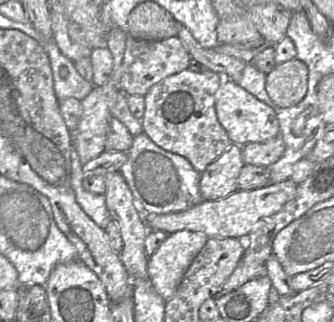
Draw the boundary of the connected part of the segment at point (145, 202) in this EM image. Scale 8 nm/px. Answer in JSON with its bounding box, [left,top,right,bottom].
[120,132,203,214]

